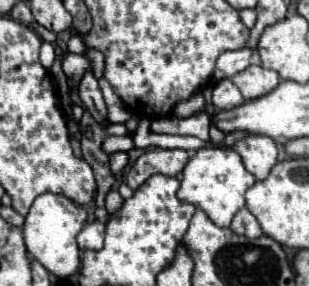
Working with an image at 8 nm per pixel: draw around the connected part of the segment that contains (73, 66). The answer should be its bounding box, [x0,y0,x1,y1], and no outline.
[63,55,91,83]

